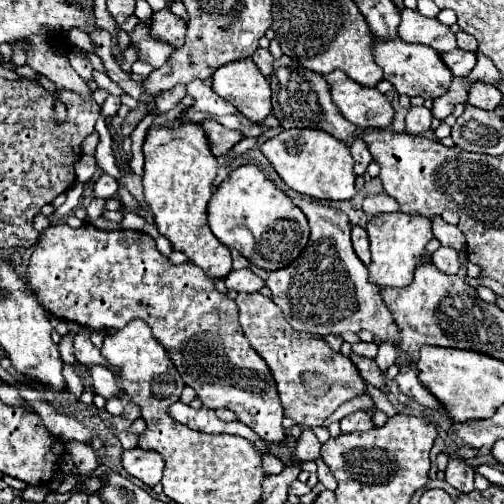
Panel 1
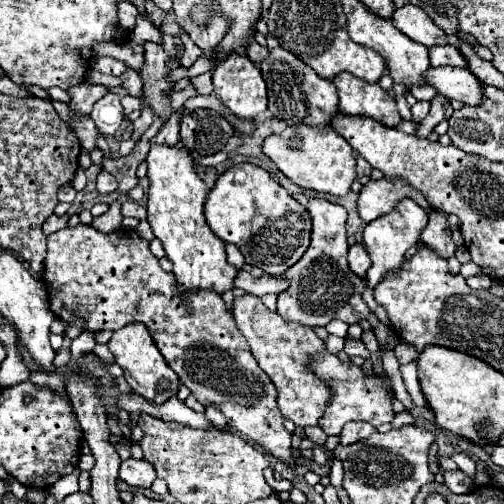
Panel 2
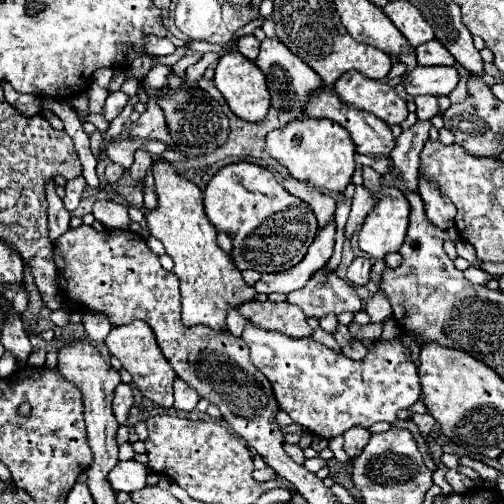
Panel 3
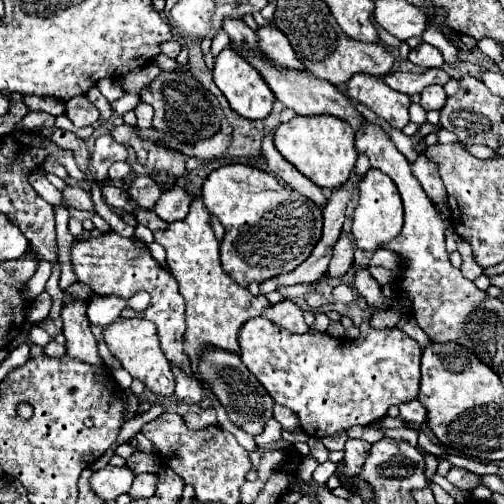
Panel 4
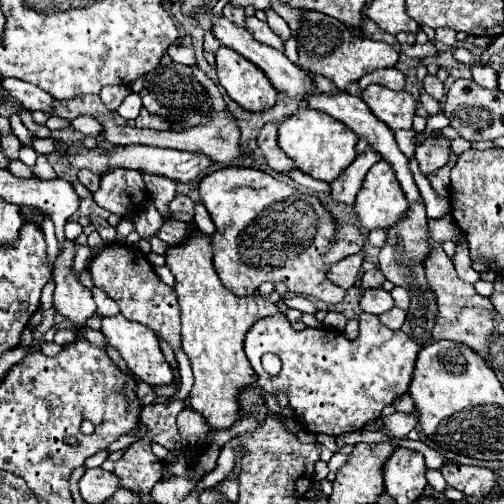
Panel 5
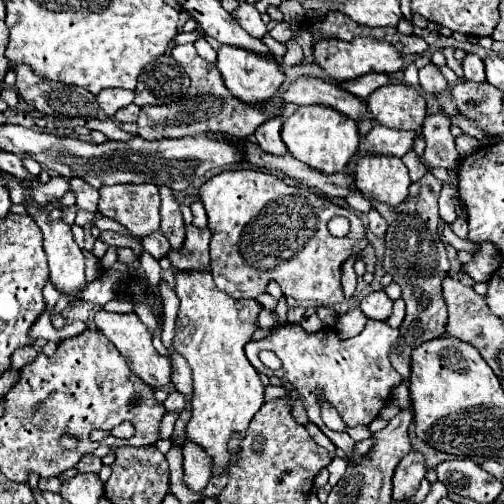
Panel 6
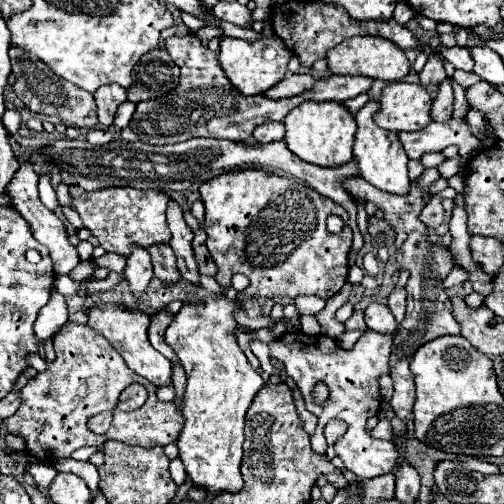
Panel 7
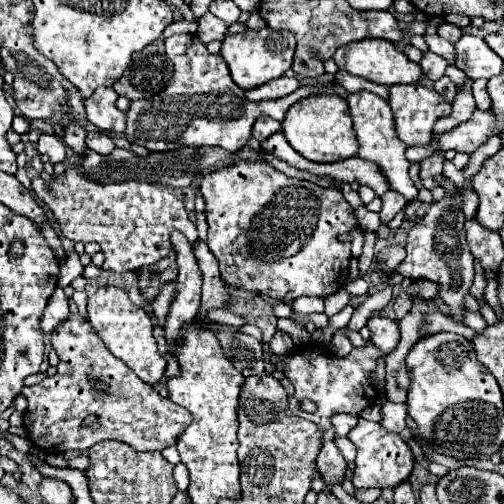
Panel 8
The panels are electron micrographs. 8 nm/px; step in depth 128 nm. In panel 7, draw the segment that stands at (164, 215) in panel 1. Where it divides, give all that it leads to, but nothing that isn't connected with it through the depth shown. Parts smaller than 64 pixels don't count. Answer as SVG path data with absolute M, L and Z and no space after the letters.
M220 296L216 300L208 298L206 304L188 304L174 316L172 324L166 330L166 344L176 352L186 372L186 390L182 396L182 414L186 416L184 430L180 432L176 446L180 450L180 460L186 466L186 472L192 480L192 486L206 490L206 494L222 494L222 492L240 492L242 476L240 476L240 460L242 460L242 442L244 442L244 416L248 406L252 404L256 392L264 386L260 374L250 366L246 354L240 350L236 336L232 330L236 328L234 310L240 306L238 300L228 300Z

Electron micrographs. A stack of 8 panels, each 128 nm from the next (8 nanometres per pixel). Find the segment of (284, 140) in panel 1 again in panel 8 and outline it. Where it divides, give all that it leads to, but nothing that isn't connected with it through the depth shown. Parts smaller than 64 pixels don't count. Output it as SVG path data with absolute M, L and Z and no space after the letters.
M316 94L298 100L282 122L290 146L312 162L338 162L358 154L358 140L352 126L348 102L336 94Z

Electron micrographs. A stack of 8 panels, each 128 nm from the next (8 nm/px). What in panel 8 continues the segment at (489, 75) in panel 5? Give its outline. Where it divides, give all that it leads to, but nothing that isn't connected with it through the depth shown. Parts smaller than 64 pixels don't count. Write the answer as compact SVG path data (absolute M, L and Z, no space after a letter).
M424 34L424 40L426 40L426 46L428 46L428 50L432 50L434 54L438 54L438 56L446 58L448 62L454 62L454 46L452 46L448 40L440 38L438 34L436 34L436 36Z

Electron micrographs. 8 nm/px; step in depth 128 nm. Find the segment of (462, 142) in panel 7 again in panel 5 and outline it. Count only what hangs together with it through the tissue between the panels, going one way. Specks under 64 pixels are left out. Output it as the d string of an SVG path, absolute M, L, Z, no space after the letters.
M366 146L366 150L362 154L358 154L356 160L344 172L340 172L340 176L330 184L332 186L332 198L336 202L354 204L356 194L362 188L366 172L378 160L380 160L380 156L376 156L376 152L372 152L372 146Z

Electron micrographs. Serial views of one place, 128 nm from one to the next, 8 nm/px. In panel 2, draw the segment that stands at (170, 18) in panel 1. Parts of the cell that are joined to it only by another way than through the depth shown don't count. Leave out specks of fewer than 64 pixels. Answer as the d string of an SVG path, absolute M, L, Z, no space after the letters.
M164 36L164 44L144 44L144 68L140 70L144 82L146 106L152 108L152 114L166 122L172 116L170 94L176 82L168 80L168 74L180 66L184 46L176 36Z

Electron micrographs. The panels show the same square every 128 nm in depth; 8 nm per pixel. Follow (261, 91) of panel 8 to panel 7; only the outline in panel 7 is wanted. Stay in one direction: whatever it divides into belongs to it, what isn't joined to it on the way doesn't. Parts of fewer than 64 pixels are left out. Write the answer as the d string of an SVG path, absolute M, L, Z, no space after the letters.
M288 74L284 80L280 80L280 84L274 84L272 90L268 90L268 98L280 100L280 98L290 98L290 96L298 96L302 92L306 92L310 86L314 86L316 78L310 74Z

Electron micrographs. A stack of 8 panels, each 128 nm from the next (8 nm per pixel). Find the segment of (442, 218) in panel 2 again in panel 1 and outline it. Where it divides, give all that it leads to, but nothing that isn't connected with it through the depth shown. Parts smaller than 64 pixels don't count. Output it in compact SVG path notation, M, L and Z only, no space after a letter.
M440 246L432 258L430 258L438 270L446 272L446 274L458 274L460 266L458 266L458 252L450 246Z

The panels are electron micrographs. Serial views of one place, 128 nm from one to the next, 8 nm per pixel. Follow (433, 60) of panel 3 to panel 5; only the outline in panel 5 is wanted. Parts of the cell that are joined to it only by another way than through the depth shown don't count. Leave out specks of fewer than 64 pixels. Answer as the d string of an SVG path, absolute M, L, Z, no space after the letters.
M426 42L426 44L400 44L400 52L406 54L408 58L418 58L418 60L424 60L424 58L434 58L436 56L436 46L432 42Z

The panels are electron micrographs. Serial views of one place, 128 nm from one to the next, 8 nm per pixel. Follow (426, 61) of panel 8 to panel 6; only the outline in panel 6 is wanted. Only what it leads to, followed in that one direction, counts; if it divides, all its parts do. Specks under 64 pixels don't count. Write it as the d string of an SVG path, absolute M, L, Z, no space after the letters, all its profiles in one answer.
M428 64L428 66L420 68L418 76L420 76L420 86L422 86L424 92L440 94L440 92L444 92L446 86L448 86L448 82L446 82L446 78L442 76L440 68L434 66L434 64Z

